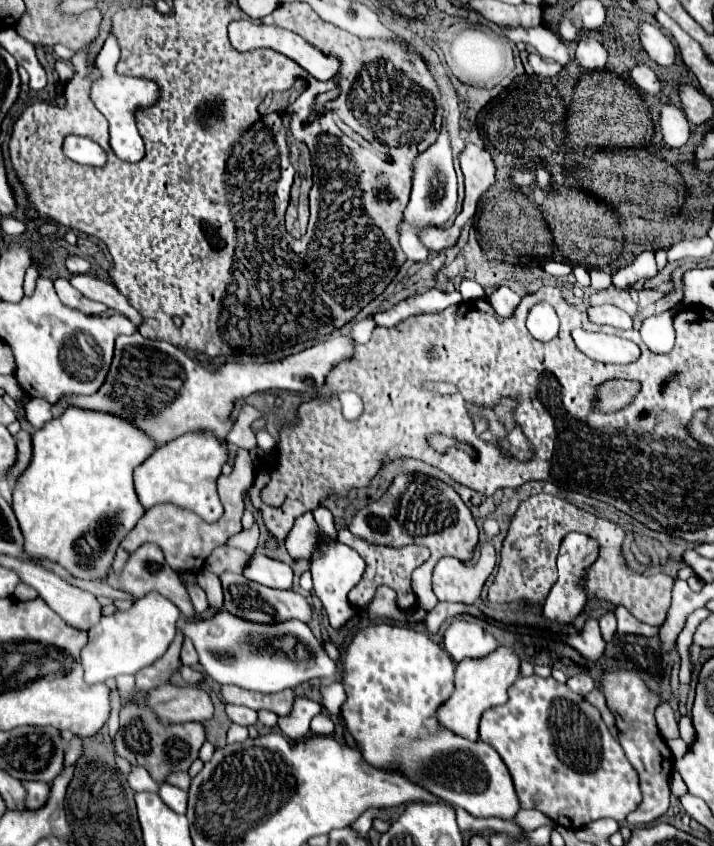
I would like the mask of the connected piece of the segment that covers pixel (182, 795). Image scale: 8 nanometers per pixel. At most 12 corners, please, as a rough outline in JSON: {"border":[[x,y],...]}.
{"border":[[162,782],[158,794],[174,812],[186,812],[186,794]]}

